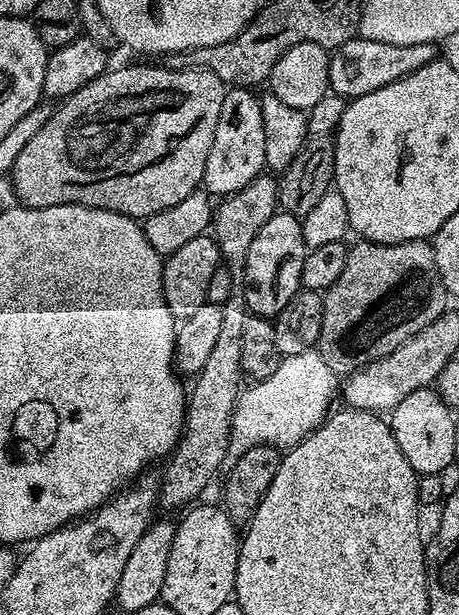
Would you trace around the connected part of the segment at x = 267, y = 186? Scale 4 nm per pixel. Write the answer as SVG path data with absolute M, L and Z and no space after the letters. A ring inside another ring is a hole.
M262 173L239 193L226 196L214 210L211 229L221 251L223 265L232 273L235 284L231 289L231 296L222 304L223 316L218 339L203 369L194 378L194 385L190 386L186 398L181 434L159 485L158 504L161 509L182 510L196 502L196 498L208 487L223 461L226 462L228 458L230 425L243 387L240 345L243 341L244 322L249 316L245 290L237 283L244 280L247 253L256 234L278 210L277 184L274 176Z

